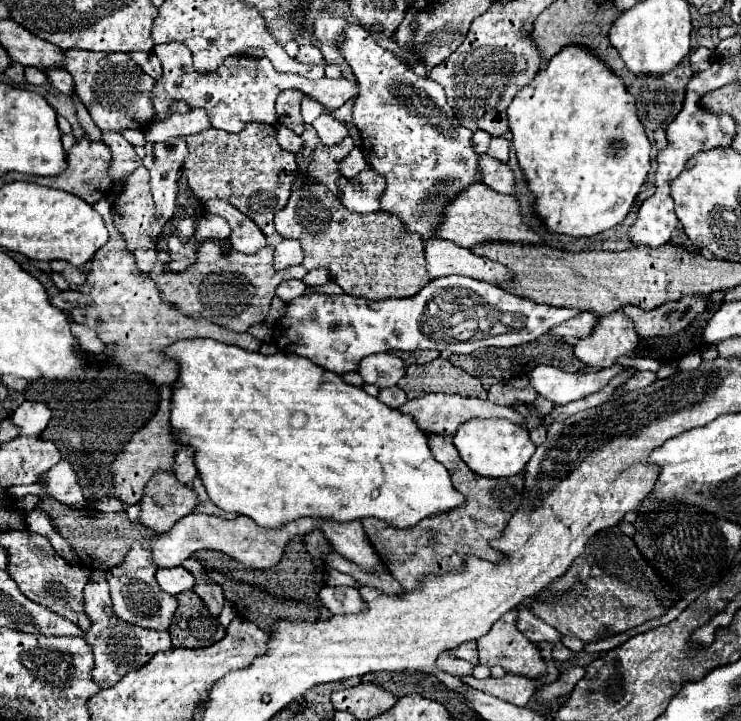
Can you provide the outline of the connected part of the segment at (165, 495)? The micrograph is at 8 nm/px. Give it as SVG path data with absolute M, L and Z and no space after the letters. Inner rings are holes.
M158 471L146 485L138 519L160 535L182 517L194 513L196 503L198 495L192 487L180 483L172 471Z

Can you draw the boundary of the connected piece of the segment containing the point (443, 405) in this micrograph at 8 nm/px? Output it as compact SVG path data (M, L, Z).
M428 393L424 397L406 401L402 405L402 411L408 413L408 415L412 415L426 433L436 433L436 435L440 433L442 437L454 435L454 431L458 429L458 425L464 423L466 419L472 419L472 417L502 417L502 419L514 421L518 425L526 425L526 419L518 411L514 411L512 407L500 407L500 405L494 405L494 403L486 401L486 399L448 395L448 393Z

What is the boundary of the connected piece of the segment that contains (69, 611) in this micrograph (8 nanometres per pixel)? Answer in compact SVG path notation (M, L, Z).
M28 529L24 531L6 531L2 535L4 547L10 551L10 577L18 583L20 591L32 599L34 603L46 605L50 611L56 611L60 617L74 621L84 633L90 629L90 619L84 611L84 597L82 589L86 585L86 579L90 577L90 569L80 565L68 565L50 545L48 537L40 533L32 533Z

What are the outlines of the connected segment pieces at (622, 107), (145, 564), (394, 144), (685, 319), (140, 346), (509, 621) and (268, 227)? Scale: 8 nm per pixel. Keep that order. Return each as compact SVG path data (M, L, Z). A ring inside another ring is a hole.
M572 43L556 53L532 83L516 93L508 107L508 119L518 163L530 191L536 195L536 213L550 231L592 237L624 221L650 171L652 147L638 119L634 95L630 95L622 77L608 69L592 49Z
M134 543L130 553L126 555L126 561L106 571L106 579L110 583L110 597L114 603L114 613L138 627L154 629L154 631L168 631L172 615L176 611L176 597L162 591L156 583L156 565L152 561L152 555L148 549L144 549L140 543Z
M348 25L340 51L348 59L360 93L352 117L362 137L362 153L368 165L386 179L380 209L396 215L408 233L432 239L444 221L444 209L466 187L480 181L478 153L472 147L472 131L462 127L446 101L444 89L428 77L418 77L396 53L382 49L358 25Z
M688 295L688 297L682 297L682 301L664 303L662 307L656 307L652 311L644 311L634 305L626 305L622 311L632 319L638 337L650 339L658 335L668 337L682 331L704 309L706 309L706 299Z
M100 199L94 203L94 209L102 215L110 239L108 243L96 251L92 269L88 271L84 287L78 287L82 293L88 293L92 297L90 307L74 309L72 319L80 325L86 325L98 333L98 339L104 343L112 343L116 347L116 361L130 373L142 373L154 383L160 385L172 385L178 379L178 363L168 357L164 351L172 343L180 339L194 339L194 337L212 337L228 345L242 347L246 351L258 351L262 341L256 339L250 333L244 335L234 335L232 331L224 331L222 327L204 321L204 319L192 319L186 317L182 311L178 311L172 303L166 303L158 291L158 285L150 275L138 271L134 265L134 255L122 247L122 237L112 225L112 215L110 215L110 205L106 199Z
M518 607L512 609L510 613L502 615L492 625L492 631L476 641L476 645L478 645L476 647L476 651L478 651L478 663L486 665L486 667L500 665L502 669L506 669L506 673L522 675L522 677L528 677L528 679L542 679L542 677L546 677L548 675L546 661L540 655L540 649L518 631L516 623L518 623Z
M246 123L246 127L240 133L228 133L222 129L206 129L196 135L186 137L188 143L188 157L184 161L184 171L188 177L188 185L194 191L194 195L202 201L210 199L222 199L232 203L236 209L240 209L244 215L248 215L266 235L274 233L274 213L280 211L288 197L290 189L296 177L296 155L282 149L276 141L276 127L266 123Z

